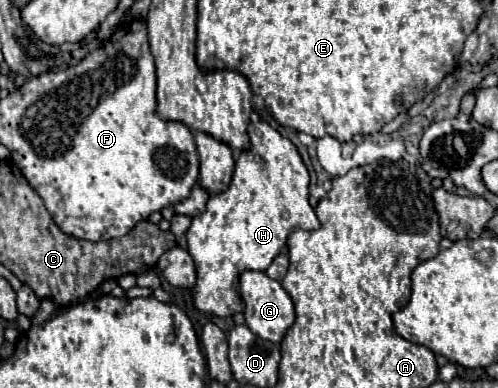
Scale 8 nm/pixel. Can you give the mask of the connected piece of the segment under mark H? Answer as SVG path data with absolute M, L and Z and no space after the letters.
M253 120L249 124L251 150L241 152L235 162L235 172L229 188L219 196L211 196L207 210L201 216L195 216L187 230L189 254L195 260L197 282L191 288L193 306L217 318L227 318L237 312L243 312L243 302L239 296L239 276L245 270L267 270L269 264L285 248L285 240L295 230L317 230L319 220L309 206L309 172L295 148L295 144L283 138L263 120Z

